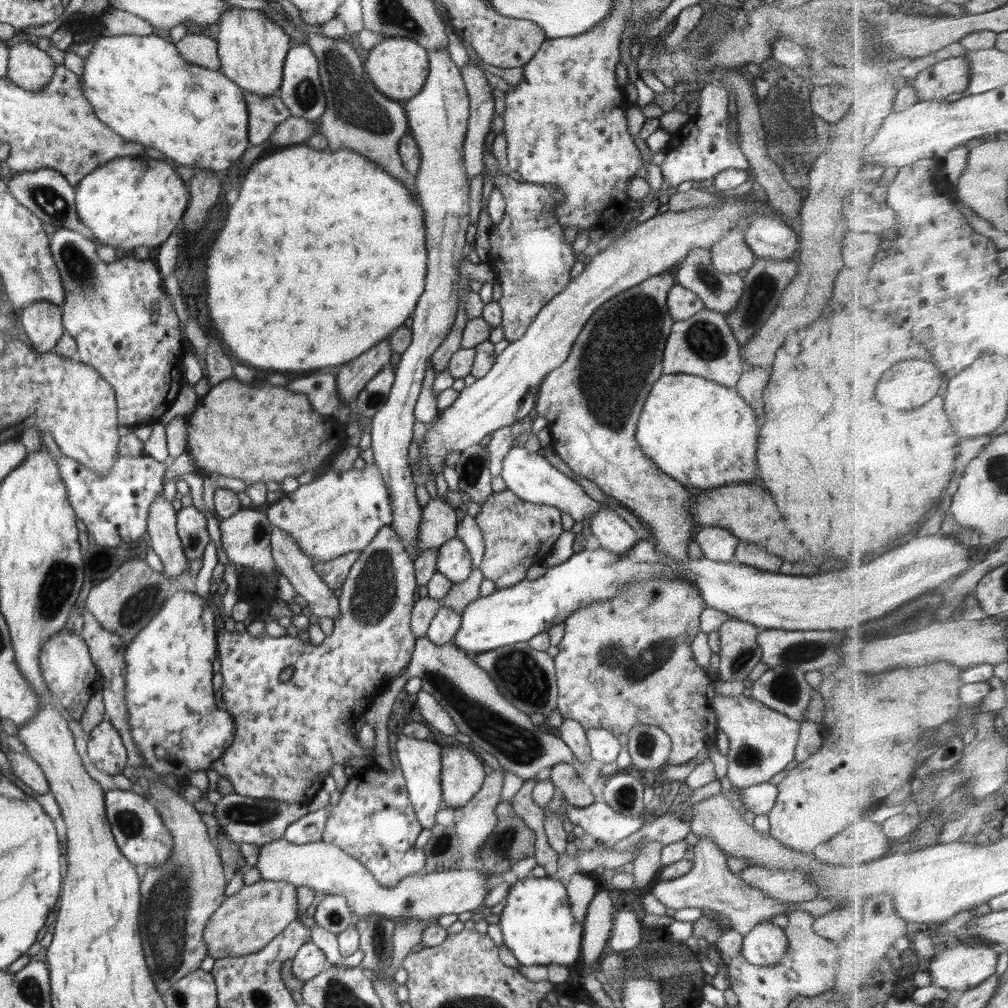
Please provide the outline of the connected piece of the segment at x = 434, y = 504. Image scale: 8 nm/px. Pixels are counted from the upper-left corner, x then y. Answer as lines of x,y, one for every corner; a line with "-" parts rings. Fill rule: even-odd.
430,499
422,509
418,536
418,549
439,549
456,537
458,528
456,510
442,499

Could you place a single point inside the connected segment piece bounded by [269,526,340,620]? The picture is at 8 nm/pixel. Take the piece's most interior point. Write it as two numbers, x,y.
298,569

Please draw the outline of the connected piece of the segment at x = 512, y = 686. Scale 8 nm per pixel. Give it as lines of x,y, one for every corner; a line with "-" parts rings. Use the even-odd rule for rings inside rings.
518,642
483,653
470,654
470,657
490,675
500,694
518,710
528,715
540,712
545,718
550,718
550,714
556,710
558,698
556,666
547,651
534,650
527,642

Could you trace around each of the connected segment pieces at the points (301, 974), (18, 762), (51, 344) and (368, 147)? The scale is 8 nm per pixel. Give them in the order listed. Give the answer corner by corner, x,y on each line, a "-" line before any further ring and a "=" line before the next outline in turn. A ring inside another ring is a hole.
311,940
298,949
296,956
291,961
293,962
292,974
304,982
314,978
328,966
323,950
=
4,749
9,760
13,774
20,778
28,788
32,788
38,794
46,794
50,787
37,762
34,762
27,754
=
35,302
26,306
19,318
32,348
40,354
51,352
64,335
62,308
51,302
=
302,28
301,32
306,34
306,44
318,60
322,91
326,97
326,110
319,119
319,134
326,138
328,150
350,149
376,162
382,170
401,180
414,196
414,200
420,204
417,198
415,175
403,167
399,153
399,141
409,129
405,108
402,108
398,101
381,94
373,86
365,75
363,62
360,62
363,60
362,54
358,58
358,54
352,50
352,46
346,40
308,33

